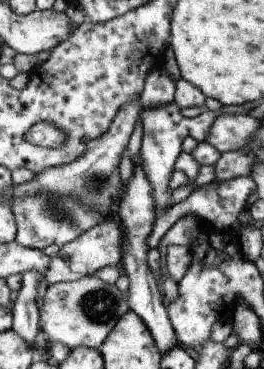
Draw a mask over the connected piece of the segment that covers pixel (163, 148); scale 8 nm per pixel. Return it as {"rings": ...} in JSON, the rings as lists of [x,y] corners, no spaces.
{"rings":[[[173,102],[173,104],[167,104],[167,106],[155,106],[155,108],[149,108],[147,112],[143,112],[143,136],[142,136],[142,148],[140,150],[140,161],[149,182],[153,184],[153,198],[155,198],[155,208],[162,211],[164,215],[168,210],[173,208],[171,205],[171,178],[175,173],[175,162],[181,154],[181,144],[187,136],[192,137],[202,142],[207,141],[209,136],[209,130],[213,126],[213,122],[217,120],[219,112],[210,111],[208,108],[200,116],[193,118],[185,118],[182,114],[182,110]]]}

